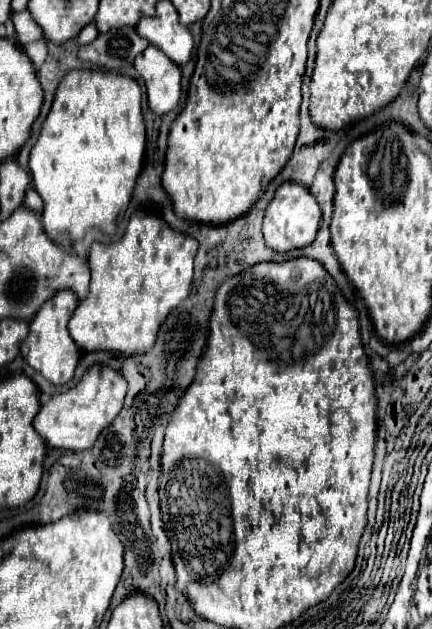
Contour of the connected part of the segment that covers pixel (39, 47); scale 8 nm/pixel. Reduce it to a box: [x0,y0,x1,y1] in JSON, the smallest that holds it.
[25,38,47,68]

